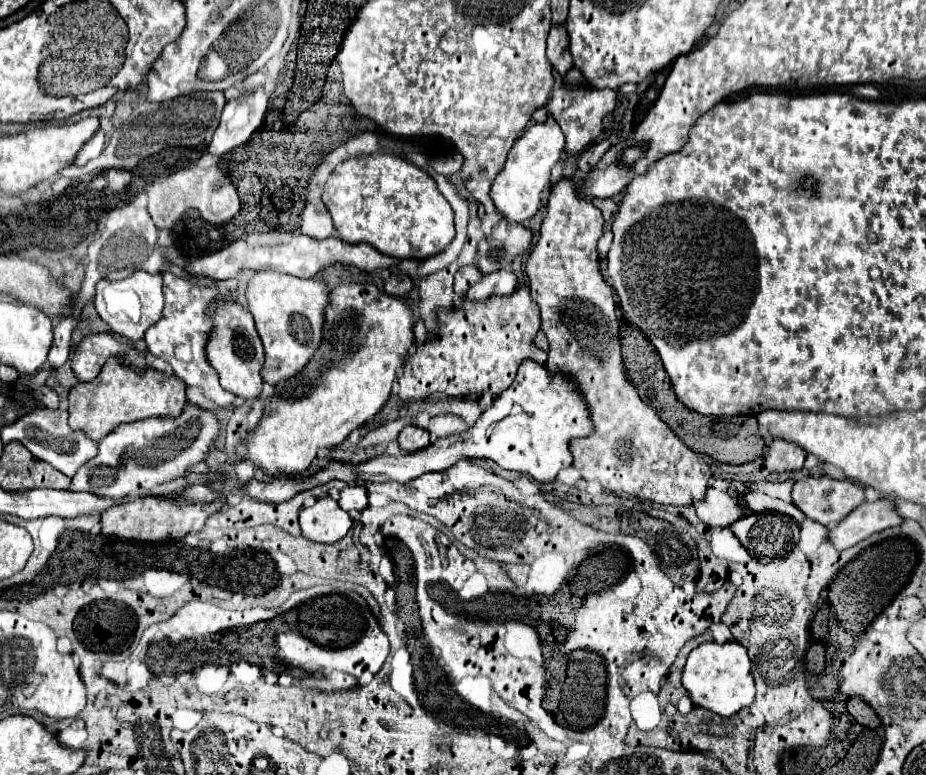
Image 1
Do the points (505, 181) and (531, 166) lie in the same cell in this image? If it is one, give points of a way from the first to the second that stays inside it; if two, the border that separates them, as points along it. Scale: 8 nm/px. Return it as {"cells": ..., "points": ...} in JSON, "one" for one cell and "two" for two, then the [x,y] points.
{"cells":"one","points":[[516,175]]}

